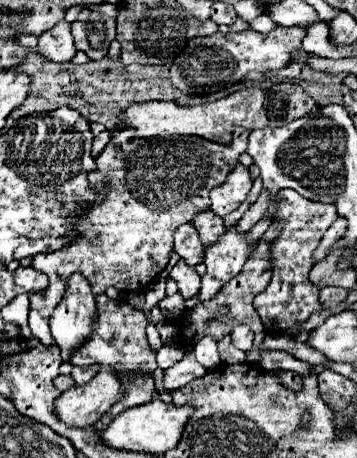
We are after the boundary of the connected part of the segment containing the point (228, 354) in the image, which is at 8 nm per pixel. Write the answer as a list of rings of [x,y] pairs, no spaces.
[[[225,336],[223,340],[219,340],[219,358],[221,358],[223,364],[243,364],[243,362],[247,362],[245,352],[233,348],[229,336]]]

